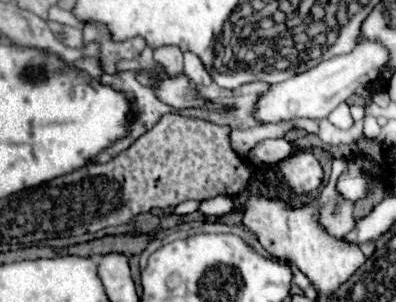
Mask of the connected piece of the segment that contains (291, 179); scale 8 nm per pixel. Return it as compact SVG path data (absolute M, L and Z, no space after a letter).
M300 151L280 163L280 173L282 181L296 193L296 195L306 195L314 189L320 187L322 183L322 167L318 159L308 153Z

